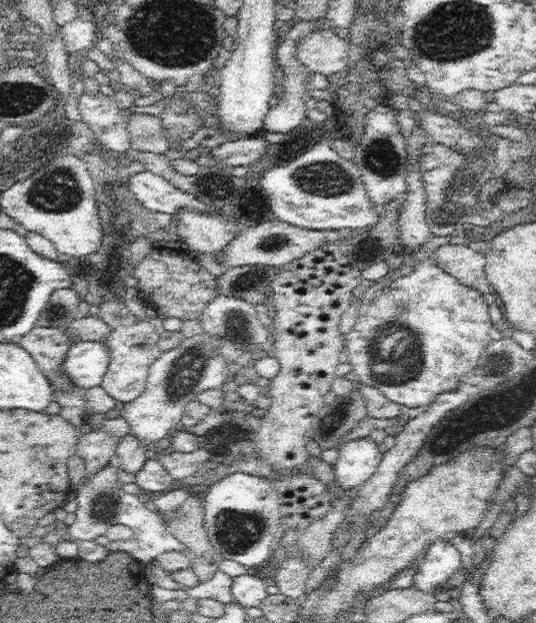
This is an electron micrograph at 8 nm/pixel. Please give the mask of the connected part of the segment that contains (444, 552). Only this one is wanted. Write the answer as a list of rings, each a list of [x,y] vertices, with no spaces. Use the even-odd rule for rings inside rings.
[[[435,539],[428,547],[422,564],[414,574],[414,586],[421,592],[432,592],[437,601],[449,601],[454,592],[450,592],[448,579],[452,577],[450,569],[461,567],[461,557],[456,547],[448,540]]]

